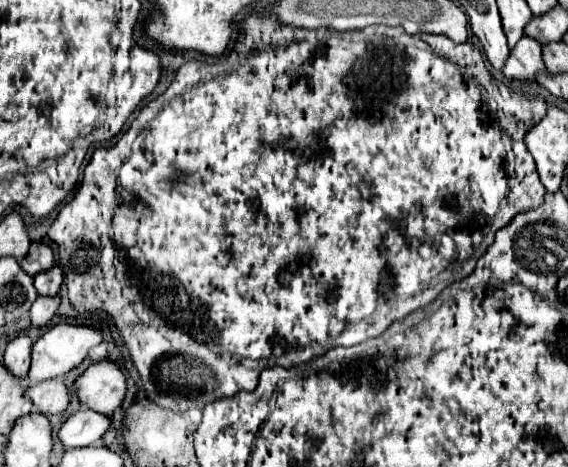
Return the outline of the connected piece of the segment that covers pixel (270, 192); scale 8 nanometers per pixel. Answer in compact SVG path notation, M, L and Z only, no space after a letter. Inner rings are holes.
M247 17L239 27L243 29L245 37L237 41L227 61L215 65L197 61L185 63L177 71L177 77L169 89L159 99L141 109L139 117L133 119L131 127L121 135L116 146L94 151L73 201L69 201L59 211L49 227L49 239L59 245L59 263L65 271L65 285L75 309L79 313L95 309L109 313L131 351L131 359L141 373L149 397L161 407L177 413L183 413L189 407L203 407L213 399L233 397L239 391L253 391L257 377L265 367L293 367L297 363L311 361L317 355L323 355L331 347L357 345L381 335L395 319L403 319L411 311L429 305L449 283L449 273L453 279L455 269L459 269L463 261L469 257L469 261L477 261L485 253L489 247L487 237L491 231L497 233L517 213L537 207L545 195L545 187L539 183L533 157L527 153L523 137L527 129L545 115L547 103L541 95L515 93L499 79L495 79L485 67L485 61L473 43L457 45L447 37L425 33L419 33L409 43L407 34L404 33L405 47L397 49L397 45L377 45L377 41L373 41L373 25L357 31L331 31L325 27L297 29L291 25L279 25L277 19L261 17ZM477 85L481 85L485 93L481 93ZM115 253L119 253L117 265L125 267L127 279L117 279L119 271L115 265ZM187 291L191 291L191 295L197 295L195 303L191 303L191 295ZM287 307L301 307L299 321L297 309L293 309L291 323L287 323ZM169 333L177 333L177 337L171 339Z

